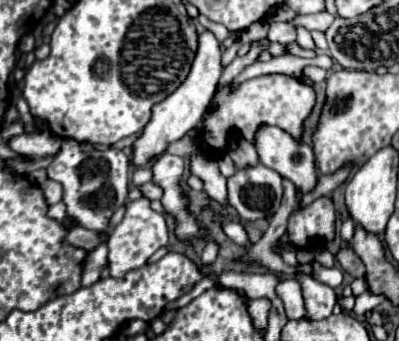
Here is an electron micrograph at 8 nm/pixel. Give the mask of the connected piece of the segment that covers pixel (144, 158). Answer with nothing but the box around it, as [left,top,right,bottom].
[132,32,222,166]

